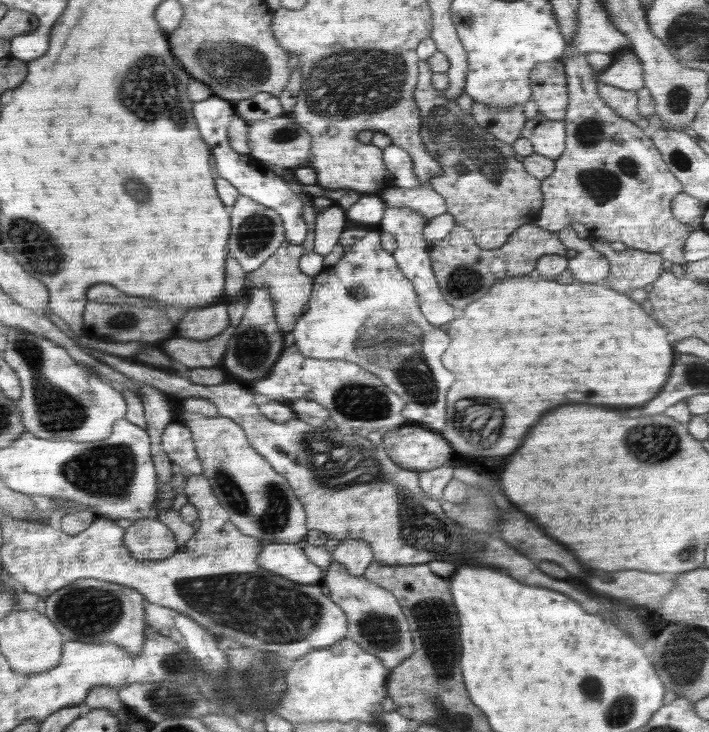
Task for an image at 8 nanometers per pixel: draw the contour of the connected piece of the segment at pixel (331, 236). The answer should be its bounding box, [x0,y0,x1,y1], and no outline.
[314,191,360,256]

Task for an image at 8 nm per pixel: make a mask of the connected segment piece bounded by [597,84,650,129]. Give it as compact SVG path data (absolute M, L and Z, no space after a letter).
M600 84L597 88L600 100L612 108L614 114L633 122L641 129L646 128L650 124L650 118L640 116L638 112L638 97L634 91L616 88L608 84Z

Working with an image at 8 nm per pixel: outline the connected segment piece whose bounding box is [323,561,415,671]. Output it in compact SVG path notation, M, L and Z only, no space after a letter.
M332 561L323 578L323 587L332 602L347 616L348 638L354 639L363 651L376 656L391 671L414 652L412 635L398 599L366 579L363 576L354 576L342 564Z

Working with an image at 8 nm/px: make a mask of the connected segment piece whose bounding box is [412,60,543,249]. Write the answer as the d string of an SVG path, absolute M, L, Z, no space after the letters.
M419 60L419 78L413 99L420 109L420 138L425 151L439 161L440 176L430 180L431 187L444 197L446 210L452 214L456 225L464 225L471 230L476 244L484 249L501 247L508 237L525 224L535 223L543 203L540 180L531 176L523 162L514 157L517 152L512 145L498 140L485 128L482 128L471 114L466 114L457 102L446 100L442 91L431 84L432 71L427 61Z

